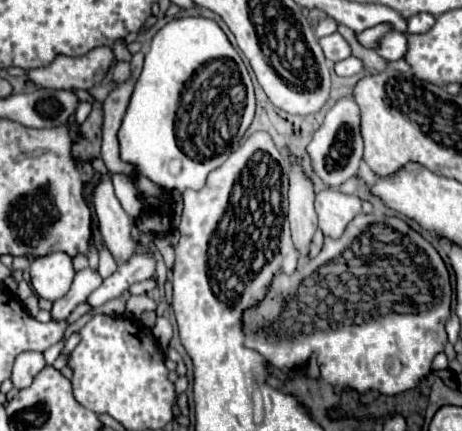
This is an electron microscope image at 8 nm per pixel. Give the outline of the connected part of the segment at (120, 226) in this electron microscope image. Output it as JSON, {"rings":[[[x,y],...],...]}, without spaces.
{"rings":[[[110,174],[102,176],[102,182],[94,188],[92,200],[100,220],[100,232],[104,236],[104,244],[108,246],[116,262],[128,262],[138,250],[138,246],[134,246],[134,236],[130,230],[134,222],[122,210],[118,198],[114,196]]]}

